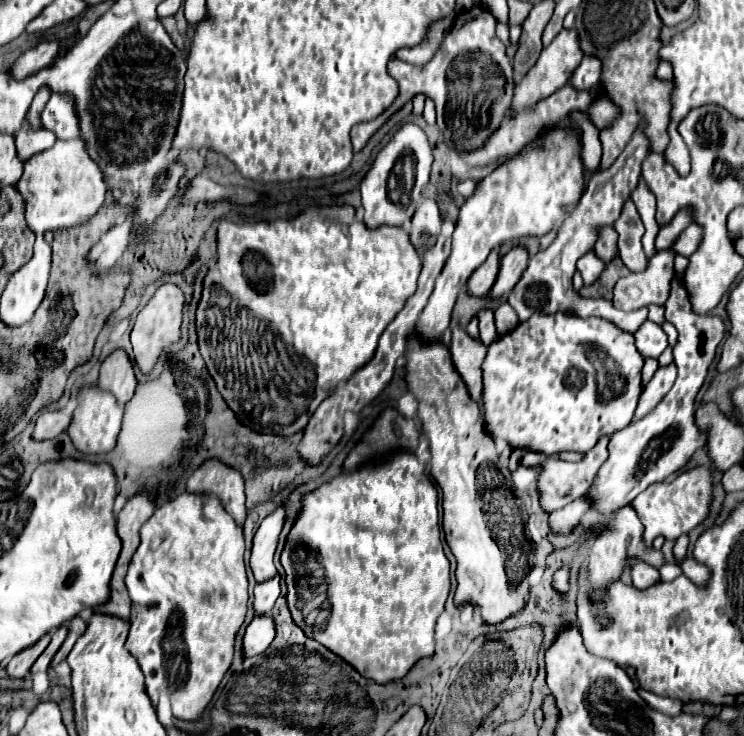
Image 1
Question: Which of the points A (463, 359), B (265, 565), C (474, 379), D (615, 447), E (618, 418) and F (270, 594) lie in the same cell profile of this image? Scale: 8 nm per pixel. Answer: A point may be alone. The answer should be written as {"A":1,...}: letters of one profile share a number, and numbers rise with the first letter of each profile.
{"A":1,"B":2,"C":1,"D":3,"E":4,"F":5}

